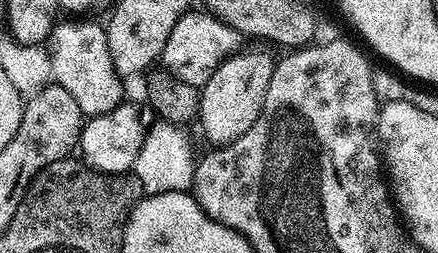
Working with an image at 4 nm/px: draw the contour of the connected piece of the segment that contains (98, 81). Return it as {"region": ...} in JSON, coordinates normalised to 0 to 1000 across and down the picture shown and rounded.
{"region":[[[203,75],[132,79],[112,138],[107,198],[114,225],[119,316],[155,360],[180,407],[180,439],[196,462],[224,462],[279,411],[281,308],[253,249],[253,202],[244,186],[240,99],[219,99]]]}

